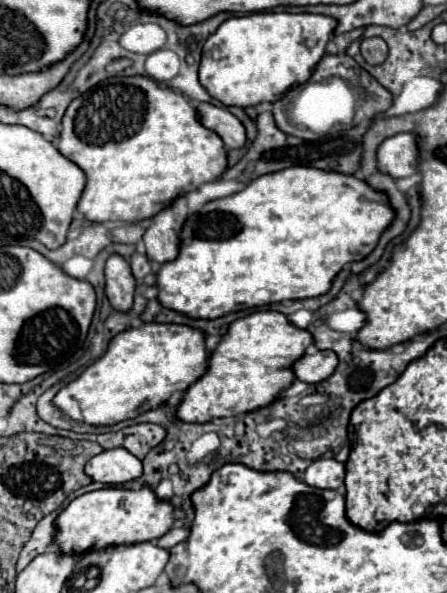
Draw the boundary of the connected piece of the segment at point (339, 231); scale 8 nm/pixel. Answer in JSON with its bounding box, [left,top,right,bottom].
[158,165,396,319]

